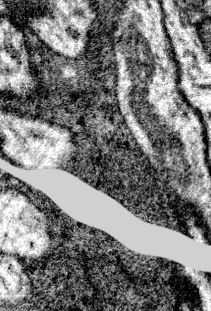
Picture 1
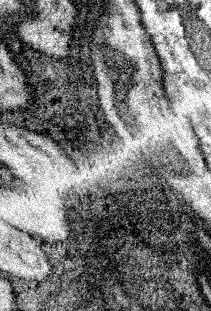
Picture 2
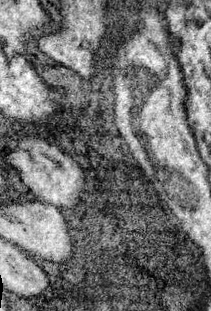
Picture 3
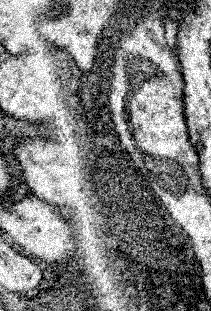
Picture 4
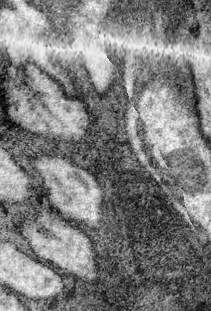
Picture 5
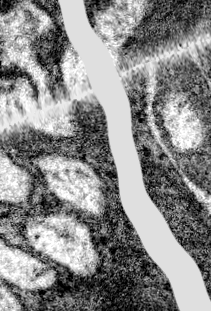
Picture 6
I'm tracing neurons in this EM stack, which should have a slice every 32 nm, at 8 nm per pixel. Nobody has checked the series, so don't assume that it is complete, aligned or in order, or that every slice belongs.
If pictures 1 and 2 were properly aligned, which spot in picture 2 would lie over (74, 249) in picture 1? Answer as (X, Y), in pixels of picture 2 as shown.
(85, 227)

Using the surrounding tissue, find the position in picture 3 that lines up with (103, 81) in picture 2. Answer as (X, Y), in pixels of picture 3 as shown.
(118, 94)

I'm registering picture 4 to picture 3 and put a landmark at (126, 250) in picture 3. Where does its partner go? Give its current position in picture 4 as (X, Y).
(111, 237)

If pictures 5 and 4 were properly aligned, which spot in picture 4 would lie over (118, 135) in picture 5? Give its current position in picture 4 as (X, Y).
(104, 113)

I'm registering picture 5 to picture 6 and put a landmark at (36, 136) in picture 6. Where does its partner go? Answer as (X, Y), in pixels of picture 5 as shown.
(49, 143)

